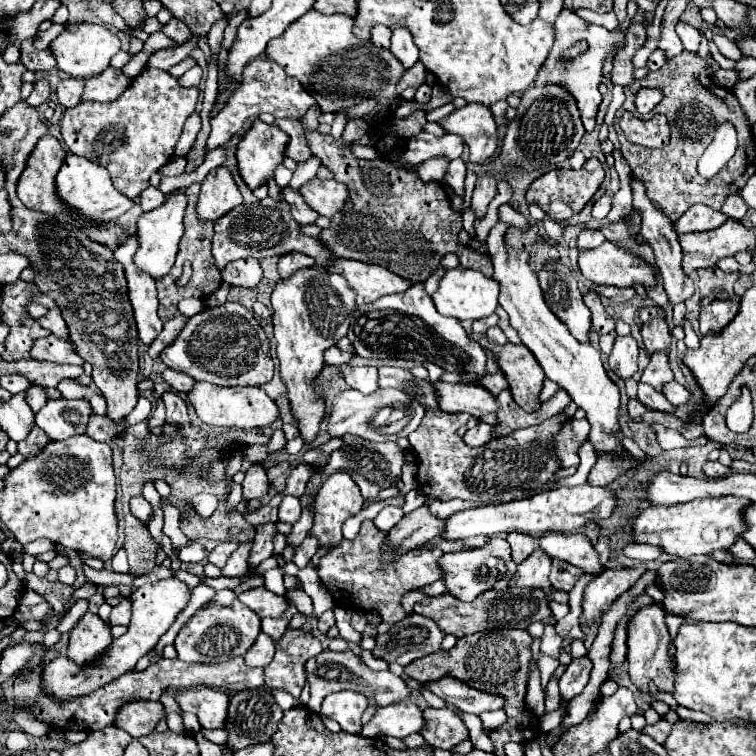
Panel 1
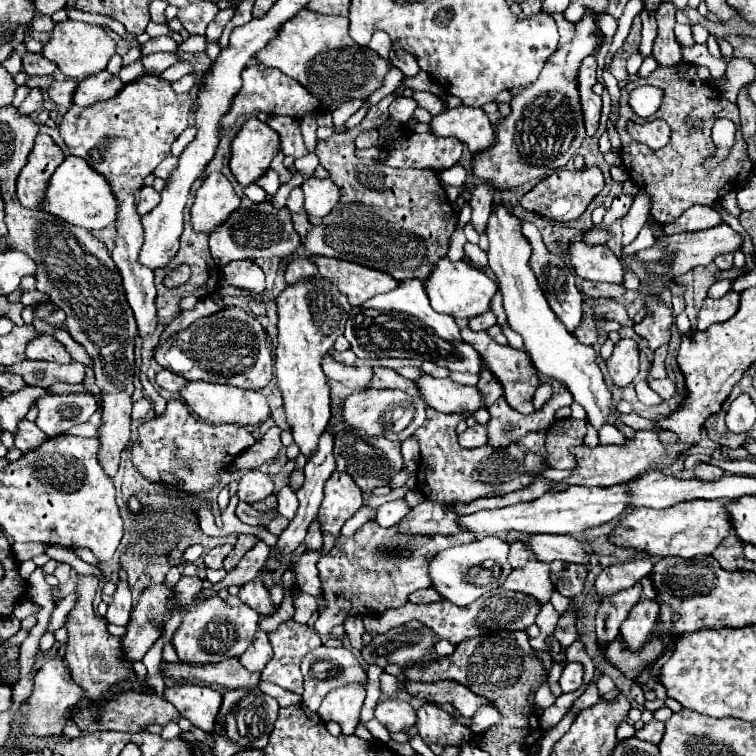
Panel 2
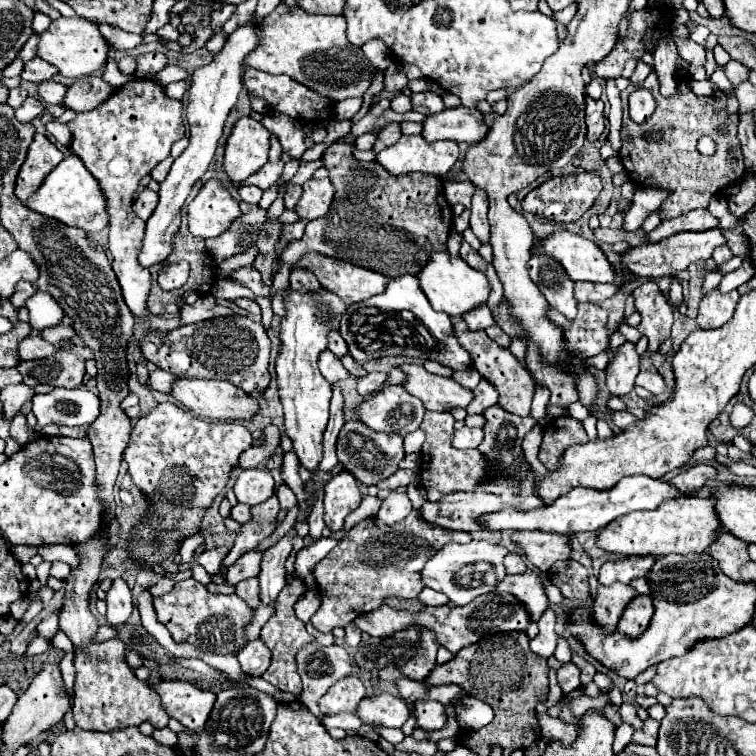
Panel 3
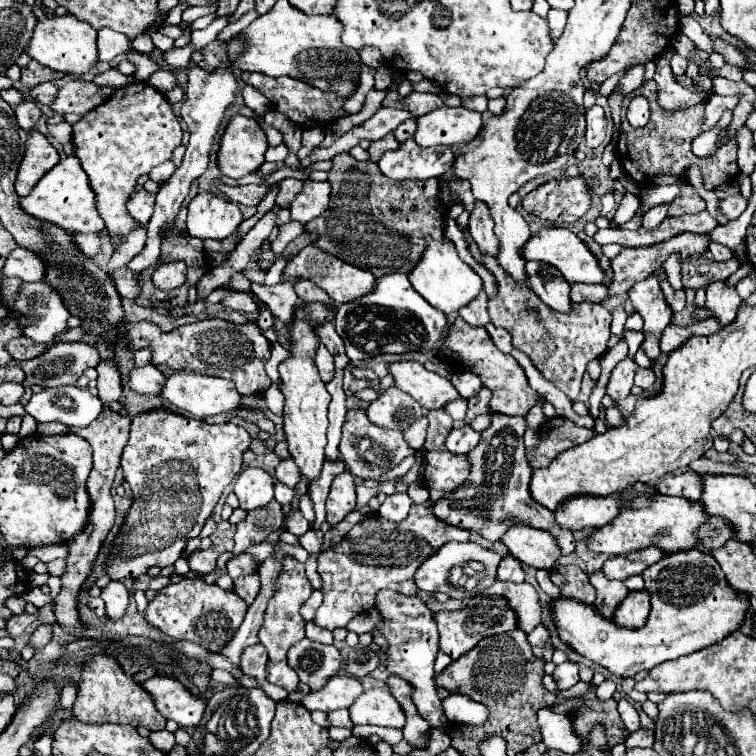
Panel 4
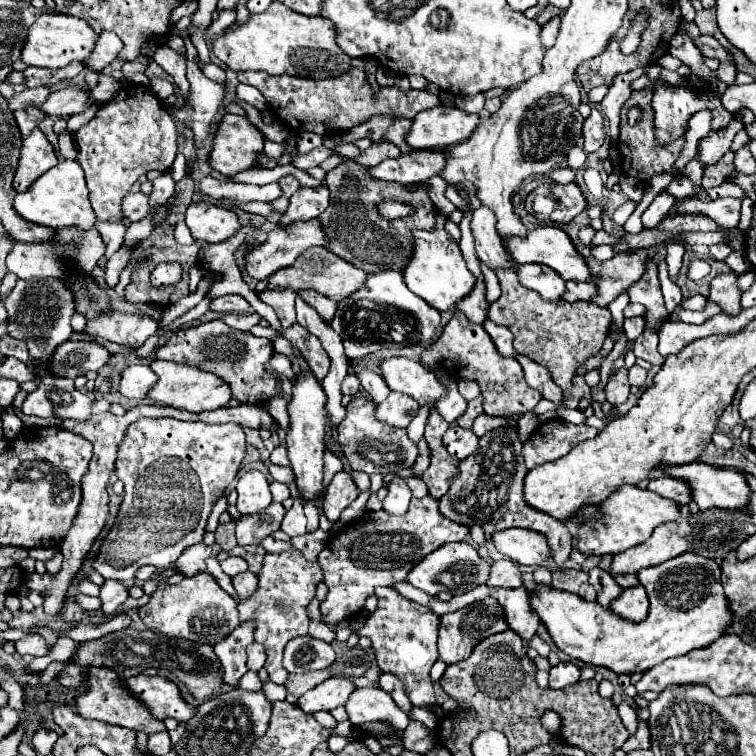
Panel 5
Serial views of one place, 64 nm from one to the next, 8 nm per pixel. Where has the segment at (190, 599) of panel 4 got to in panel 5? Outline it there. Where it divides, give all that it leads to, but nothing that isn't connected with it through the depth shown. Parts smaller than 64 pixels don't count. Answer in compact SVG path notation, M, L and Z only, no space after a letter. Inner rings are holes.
M208 570L198 572L196 576L184 578L180 584L168 584L164 578L168 574L162 572L158 576L158 586L150 594L150 602L142 608L138 608L138 614L142 622L156 632L162 632L170 638L184 638L184 640L194 640L198 644L210 644L214 646L216 642L224 640L238 624L238 612L236 612L236 600L228 596L218 582L214 580Z

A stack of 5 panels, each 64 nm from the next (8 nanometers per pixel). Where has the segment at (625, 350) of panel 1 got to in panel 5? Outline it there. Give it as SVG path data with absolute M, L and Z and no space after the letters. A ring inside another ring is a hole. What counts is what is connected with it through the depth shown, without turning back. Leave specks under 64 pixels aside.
M626 368L618 370L616 376L612 376L612 378L608 380L606 388L604 388L606 398L608 398L608 402L610 402L612 406L624 404L624 402L628 400L628 396L630 396L630 384L628 384L628 376L624 376L624 372L626 372Z

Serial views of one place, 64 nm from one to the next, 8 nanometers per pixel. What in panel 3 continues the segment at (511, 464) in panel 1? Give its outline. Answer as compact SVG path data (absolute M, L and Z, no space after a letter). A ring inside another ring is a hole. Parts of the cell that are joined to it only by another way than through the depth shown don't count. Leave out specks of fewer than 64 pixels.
M426 412L422 420L422 430L426 432L426 442L422 446L422 466L420 480L428 492L428 500L438 500L450 492L476 488L480 476L484 476L484 456L478 450L456 450L450 446L454 432L454 418L450 412Z

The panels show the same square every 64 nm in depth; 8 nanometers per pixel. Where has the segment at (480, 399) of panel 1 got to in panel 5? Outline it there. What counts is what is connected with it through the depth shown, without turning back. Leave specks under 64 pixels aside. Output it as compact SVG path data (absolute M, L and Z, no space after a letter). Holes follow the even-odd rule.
M408 358L380 360L380 370L390 390L408 394L418 404L434 406L436 400L446 392L446 388L438 384L434 372L424 368L416 360Z

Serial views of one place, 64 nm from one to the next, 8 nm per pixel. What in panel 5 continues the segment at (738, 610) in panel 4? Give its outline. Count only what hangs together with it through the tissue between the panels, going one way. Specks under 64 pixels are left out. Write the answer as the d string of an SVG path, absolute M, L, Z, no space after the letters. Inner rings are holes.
M684 554L656 568L642 568L636 574L636 578L646 588L648 598L650 598L648 616L640 624L616 616L610 608L605 608L597 602L586 602L576 594L570 594L566 590L558 590L552 586L542 586L542 584L536 584L534 590L528 590L530 608L538 614L540 622L546 626L554 644L564 654L568 654L572 660L580 660L580 662L594 664L594 666L606 666L616 674L646 672L648 668L668 658L682 656L696 648L704 648L712 640L724 634L724 624L728 624L728 602L724 600L724 588L720 584L720 568L714 560L708 560L696 554Z

